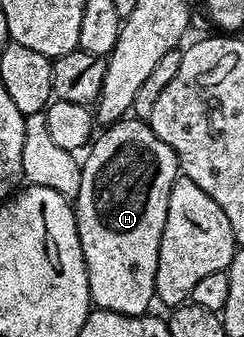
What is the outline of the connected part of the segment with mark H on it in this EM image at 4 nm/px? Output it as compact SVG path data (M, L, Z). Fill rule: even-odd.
M136 117L119 119L104 130L92 140L87 151L89 156L81 163L79 193L75 200L77 232L89 274L89 297L94 308L124 315L143 315L150 310L149 302L155 299L159 245L167 221L171 185L179 174L179 160L166 143L155 137L148 122Z

